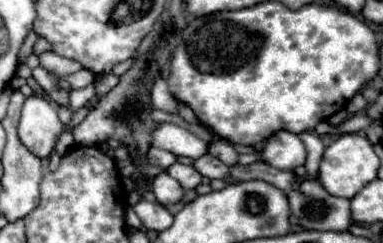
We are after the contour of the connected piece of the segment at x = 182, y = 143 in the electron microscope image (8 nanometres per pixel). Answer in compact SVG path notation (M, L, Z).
M159 123L151 133L151 145L165 149L177 157L185 155L189 159L197 159L199 155L207 153L207 141L175 123Z

